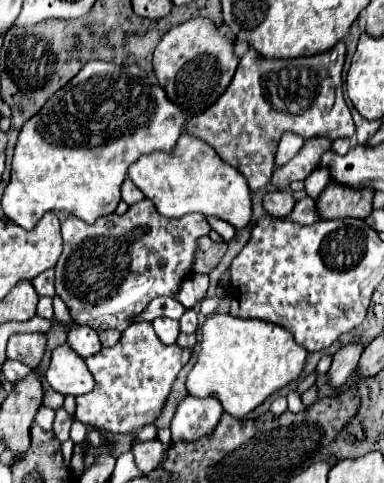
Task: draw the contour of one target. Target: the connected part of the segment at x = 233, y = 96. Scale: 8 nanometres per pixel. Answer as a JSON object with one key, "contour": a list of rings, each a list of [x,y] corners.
{"contour":[[[344,42],[314,56],[288,60],[266,60],[250,48],[224,96],[212,108],[192,116],[186,128],[234,166],[246,178],[250,190],[260,190],[270,182],[274,150],[284,132],[290,130],[302,138],[332,136],[332,140],[354,136],[354,120],[342,96],[344,54]]]}

